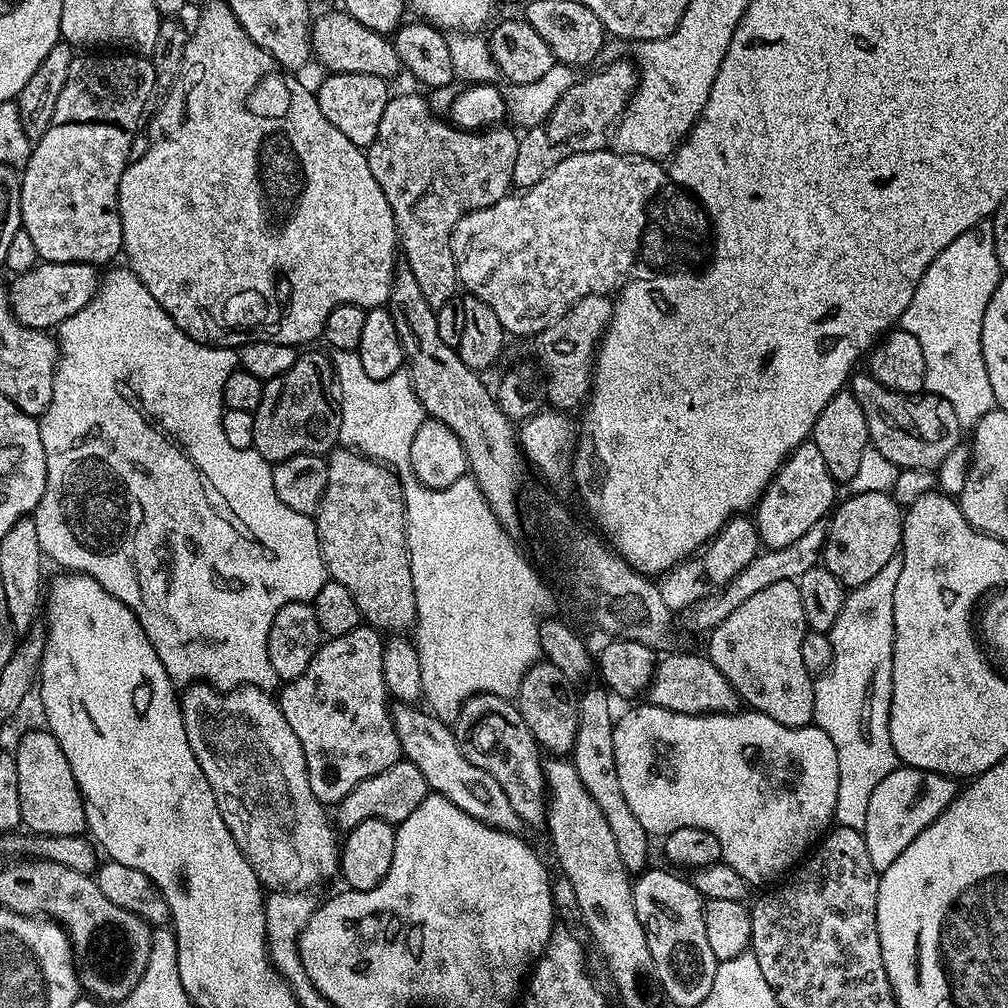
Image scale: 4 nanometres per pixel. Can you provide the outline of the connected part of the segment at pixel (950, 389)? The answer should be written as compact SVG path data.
M986 219L970 226L966 234L958 234L926 266L926 274L922 274L910 306L906 306L898 321L899 327L914 334L918 346L922 346L922 358L926 358L925 389L954 406L954 414L958 414L964 430L975 428L987 412L997 407L990 374L986 374L986 362L982 358L982 318L986 318L986 306L994 298L1001 275L998 254L994 254L992 221Z

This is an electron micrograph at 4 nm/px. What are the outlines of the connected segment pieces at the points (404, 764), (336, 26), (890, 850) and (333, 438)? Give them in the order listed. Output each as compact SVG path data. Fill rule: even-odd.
M401 759L390 766L390 770L382 770L382 774L374 774L362 782L346 798L342 798L334 808L334 820L344 827L344 830L351 830L367 820L385 820L393 826L401 824L430 794L426 778L422 778L422 770L414 766L409 760Z
M324 12L320 17L313 19L310 24L312 34L312 56L328 68L329 73L342 74L374 74L378 78L391 81L392 76L401 75L402 69L398 50L394 50L391 39L383 32L370 30L370 26L362 26L358 18L349 12Z
M898 766L878 786L874 786L874 794L870 794L870 802L866 806L866 826L863 836L866 842L867 853L874 864L874 870L884 872L950 806L950 802L956 797L958 784L953 777L943 776L930 770Z
M304 350L297 355L294 366L290 366L290 370L286 370L283 374L278 374L278 378L270 378L264 381L264 389L262 390L262 402L258 402L258 410L254 414L254 442L252 448L257 457L265 462L275 462L285 460L286 458L294 458L298 454L314 454L315 456L324 456L333 451L340 444L340 427L342 426L342 414L340 413L340 393L336 383L336 370L334 367L333 357L327 351L324 352L308 352L312 350Z

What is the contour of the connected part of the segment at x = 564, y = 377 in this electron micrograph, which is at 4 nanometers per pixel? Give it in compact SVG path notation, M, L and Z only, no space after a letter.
M611 295L583 296L562 318L535 337L534 344L540 351L539 367L546 377L546 400L553 409L579 409L585 403L592 383L594 353L612 317L614 300Z

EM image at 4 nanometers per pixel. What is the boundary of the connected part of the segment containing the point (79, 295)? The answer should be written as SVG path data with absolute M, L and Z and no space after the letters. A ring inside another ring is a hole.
M40 262L29 272L19 273L13 280L16 281L8 288L8 301L18 322L31 328L56 330L66 322L66 318L78 314L78 310L82 310L86 302L96 297L101 277L98 275L97 265L94 264Z

